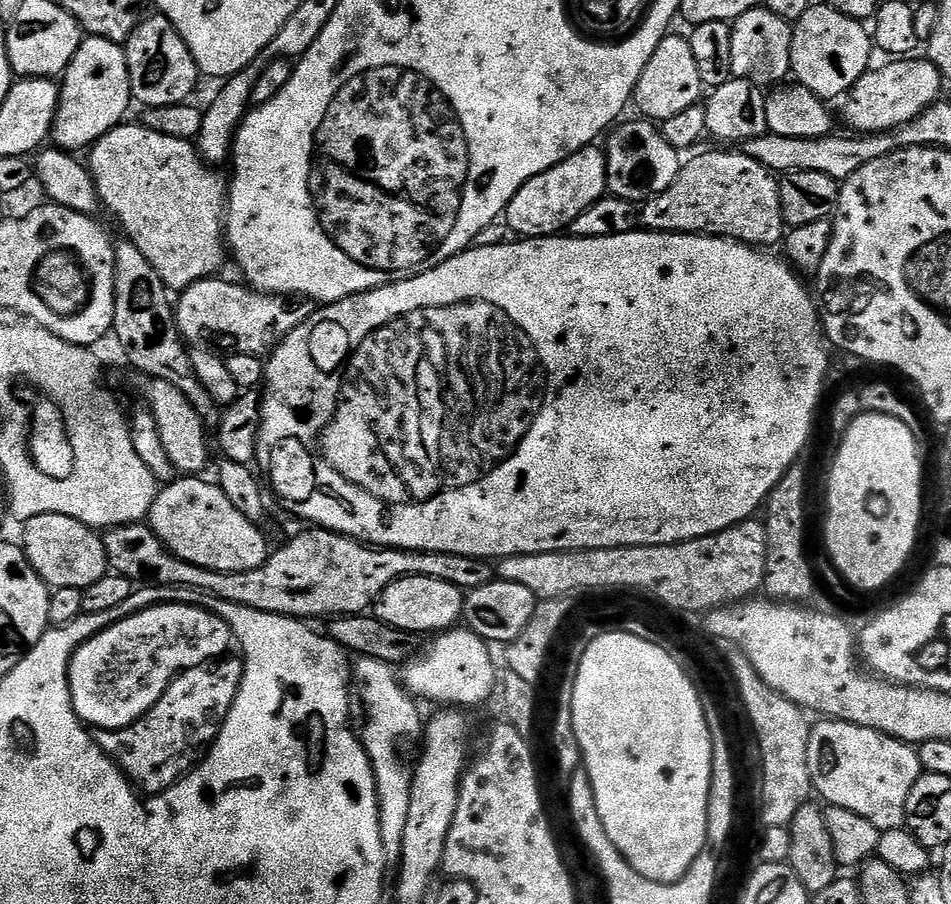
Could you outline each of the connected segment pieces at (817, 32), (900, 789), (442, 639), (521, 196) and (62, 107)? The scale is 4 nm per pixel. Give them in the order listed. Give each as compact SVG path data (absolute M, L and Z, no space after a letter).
M813 3L806 10L806 14L802 14L802 18L795 21L792 30L791 75L794 77L795 83L802 85L806 90L810 90L825 102L833 102L832 100L836 99L839 101L856 85L858 78L862 78L864 73L869 71L870 65L873 63L871 60L872 52L874 53L874 40L869 29L867 32L864 28L867 27L861 21L828 7L827 3Z
M827 718L819 722L821 724L813 723L808 733L808 769L815 795L820 795L819 799L825 805L842 806L842 810L854 810L854 814L862 814L862 818L874 822L878 829L905 827L906 798L922 774L919 751L913 745L873 728Z
M456 626L429 640L432 641L425 648L423 645L402 668L402 683L413 697L421 701L433 700L436 706L464 706L460 704L482 703L491 694L492 687L494 692L498 672L496 676L489 645L482 637L474 635L467 627Z
M589 146L570 154L550 170L530 178L514 194L506 209L506 223L520 238L554 236L571 229L574 218L594 202L605 199L608 192L606 152L603 147Z
M88 36L87 38L81 39L78 50L70 62L70 66L64 71L63 77L59 81L59 86L60 101L58 102L58 110L56 111L56 120L52 123L51 139L54 141L55 147L57 149L67 150L72 154L79 153L79 148L84 148L83 150L91 149L92 145L95 144L97 140L101 140L101 138L104 137L104 135L106 135L106 133L110 131L111 128L117 128L117 126L122 123L125 117L127 117L124 115L127 114L128 107L133 107L134 104L132 99L132 87L130 86L130 70L128 69L126 54L124 53L123 47L121 47L121 45L115 44L114 42L110 42L101 36Z

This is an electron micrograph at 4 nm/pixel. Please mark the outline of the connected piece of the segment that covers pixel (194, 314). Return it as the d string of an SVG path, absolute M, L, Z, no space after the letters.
M220 279L194 282L179 293L180 301L175 301L176 325L189 345L207 346L212 350L235 349L242 354L264 358L284 341L288 331L300 324L299 299L270 296L266 292L257 292L247 283L231 284L228 280Z

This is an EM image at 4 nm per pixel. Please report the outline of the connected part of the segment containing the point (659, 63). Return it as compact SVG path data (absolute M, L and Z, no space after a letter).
M669 34L662 42L658 42L658 50L650 54L650 62L646 62L636 83L634 104L640 107L641 117L653 122L663 122L666 118L674 118L674 114L690 110L690 106L701 103L700 92L704 91L698 62L694 62L691 39L684 37L683 40L680 36Z

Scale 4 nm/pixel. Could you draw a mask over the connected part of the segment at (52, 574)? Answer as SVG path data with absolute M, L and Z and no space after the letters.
M38 514L23 525L22 547L30 566L49 589L83 588L91 590L106 573L104 541L93 529L62 514Z

